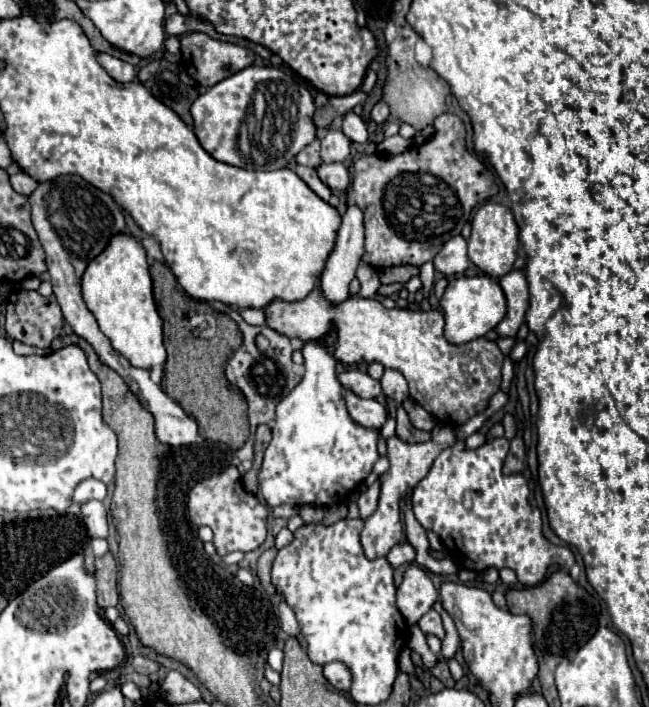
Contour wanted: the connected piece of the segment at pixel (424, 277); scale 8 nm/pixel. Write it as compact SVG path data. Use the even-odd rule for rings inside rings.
M431 261L424 263L420 267L420 279L422 281L422 291L424 298L428 298L434 286L434 265Z

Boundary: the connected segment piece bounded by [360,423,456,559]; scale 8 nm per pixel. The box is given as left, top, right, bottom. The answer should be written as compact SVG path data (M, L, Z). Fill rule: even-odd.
M438 423L432 429L432 439L426 441L426 443L404 443L396 435L388 439L390 469L380 477L382 491L380 491L378 509L364 521L364 529L362 529L362 535L360 535L362 549L364 549L364 555L368 559L378 559L378 557L388 555L388 551L404 539L404 523L402 523L402 513L400 513L400 501L404 499L404 495L406 495L406 491L410 487L414 487L416 483L420 483L428 475L428 471L430 471L432 463L436 461L436 457L448 445L454 445L454 443L456 443L454 431L446 423Z

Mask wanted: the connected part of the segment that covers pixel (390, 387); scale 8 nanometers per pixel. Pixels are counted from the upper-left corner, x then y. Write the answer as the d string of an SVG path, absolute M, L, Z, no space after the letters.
M386 369L382 379L380 379L380 385L382 385L382 391L386 397L402 403L406 397L408 397L408 385L406 385L406 379L400 371L396 369Z

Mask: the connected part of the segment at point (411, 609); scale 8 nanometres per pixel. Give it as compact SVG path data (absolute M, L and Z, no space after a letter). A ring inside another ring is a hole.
M410 565L404 573L404 581L398 587L398 609L404 615L406 623L412 627L420 621L424 613L432 609L438 601L438 591L424 569Z

